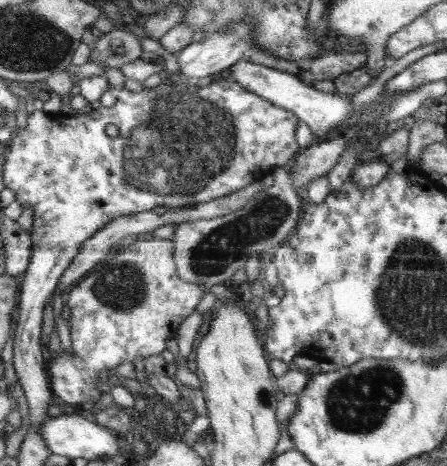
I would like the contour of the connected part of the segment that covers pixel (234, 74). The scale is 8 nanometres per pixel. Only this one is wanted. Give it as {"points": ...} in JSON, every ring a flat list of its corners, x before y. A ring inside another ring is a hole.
{"points":[[244,58,238,59,237,63,229,66,223,75,227,75,234,82,241,84,241,87,247,91,249,90,269,100,270,104,276,104,280,108,285,108,293,112,298,120,304,121,310,127,315,141,323,140,324,136,330,130,335,130,351,113,351,100,353,99,353,95,340,97,337,90,334,93,317,91,310,83,306,83,300,79,298,75,260,65,259,63,253,63]]}

